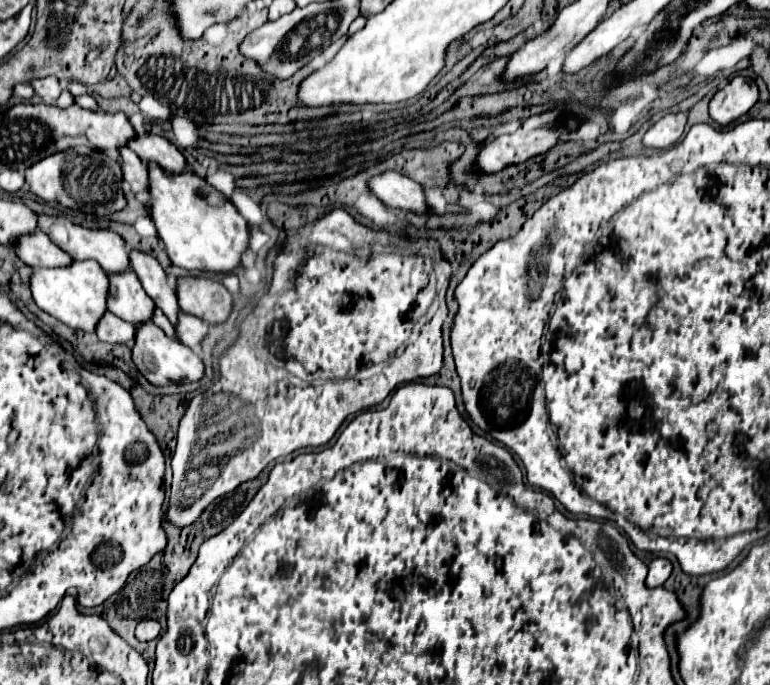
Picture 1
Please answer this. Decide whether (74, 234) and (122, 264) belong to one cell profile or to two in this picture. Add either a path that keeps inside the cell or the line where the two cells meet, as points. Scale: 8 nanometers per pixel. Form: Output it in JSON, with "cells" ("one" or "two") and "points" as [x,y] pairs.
{"cells":"one","points":[[90,248]]}

